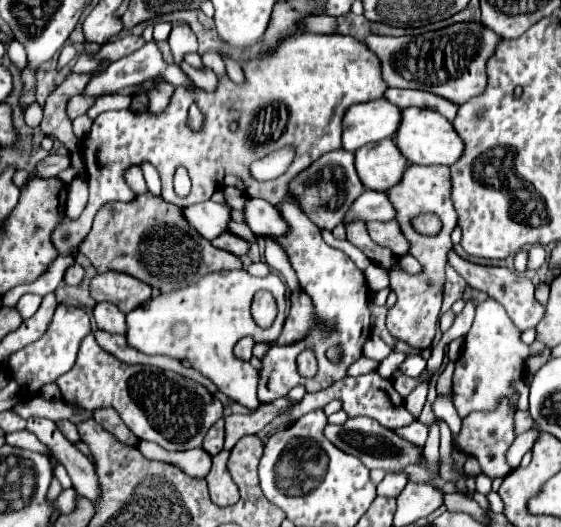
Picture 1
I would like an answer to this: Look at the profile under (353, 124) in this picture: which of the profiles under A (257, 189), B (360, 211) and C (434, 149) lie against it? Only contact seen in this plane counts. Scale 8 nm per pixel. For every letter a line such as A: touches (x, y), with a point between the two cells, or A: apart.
A: touches (345, 114)
B: apart
C: touches (399, 124)

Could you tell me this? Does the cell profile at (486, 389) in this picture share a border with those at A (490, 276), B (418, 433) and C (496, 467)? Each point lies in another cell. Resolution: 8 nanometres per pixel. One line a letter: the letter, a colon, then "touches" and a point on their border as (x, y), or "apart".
A: touches (507, 313)
B: apart
C: touches (494, 407)

